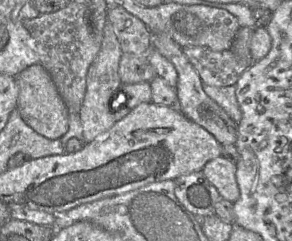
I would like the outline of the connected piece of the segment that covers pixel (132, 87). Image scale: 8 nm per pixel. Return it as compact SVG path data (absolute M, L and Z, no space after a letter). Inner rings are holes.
M150 82L121 84L109 100L109 107L118 119L124 118L141 103L150 103L152 91Z

